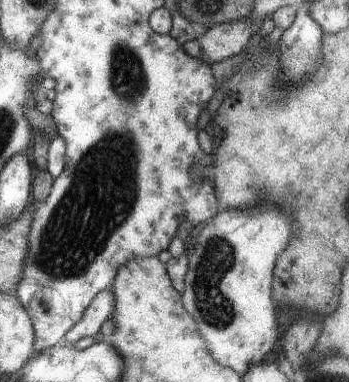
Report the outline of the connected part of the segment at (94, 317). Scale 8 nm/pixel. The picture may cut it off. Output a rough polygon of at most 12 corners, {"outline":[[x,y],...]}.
{"outline":[[111,289],[97,293],[77,325],[62,337],[73,346],[94,337],[113,315]]}

